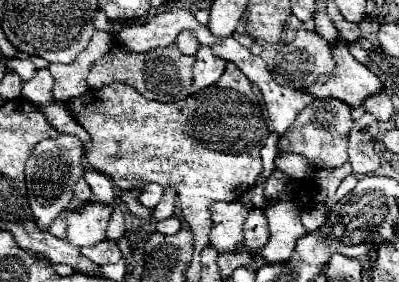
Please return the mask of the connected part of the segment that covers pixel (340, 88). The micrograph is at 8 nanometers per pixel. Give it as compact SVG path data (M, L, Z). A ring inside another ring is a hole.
M337 40L333 46L333 72L319 76L313 86L305 88L305 92L313 94L315 98L337 98L347 102L351 108L357 108L365 102L367 96L379 92L383 86L367 66L351 56L347 46L347 40Z

